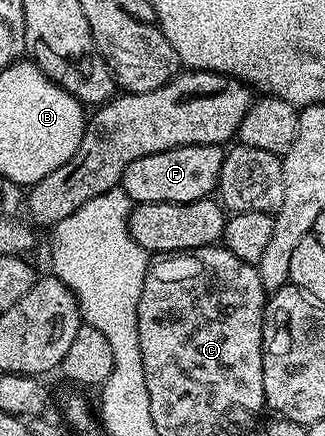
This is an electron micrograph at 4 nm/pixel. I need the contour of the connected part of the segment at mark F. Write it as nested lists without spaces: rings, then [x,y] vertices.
[[[178,146],[153,156],[141,156],[125,168],[121,189],[131,195],[132,203],[196,202],[210,195],[219,185],[221,150],[218,146]]]

